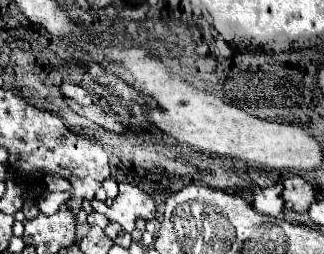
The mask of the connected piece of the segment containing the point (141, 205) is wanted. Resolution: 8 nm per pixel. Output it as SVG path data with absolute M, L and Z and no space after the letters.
M125 182L119 183L118 189L112 206L107 207L104 202L94 199L91 203L93 209L105 215L108 220L118 222L126 232L134 230L134 220L138 216L142 216L144 220L152 220L152 212L156 210L152 196Z

